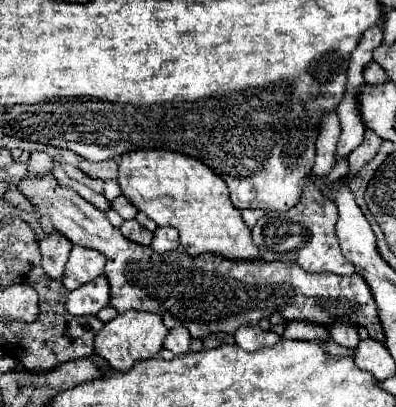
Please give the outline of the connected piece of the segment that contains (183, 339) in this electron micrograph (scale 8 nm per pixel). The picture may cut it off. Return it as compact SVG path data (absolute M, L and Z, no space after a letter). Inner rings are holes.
M185 326L171 328L167 338L163 340L163 348L171 350L173 354L189 352L189 344L191 344L191 334L189 334L189 330L185 330Z

